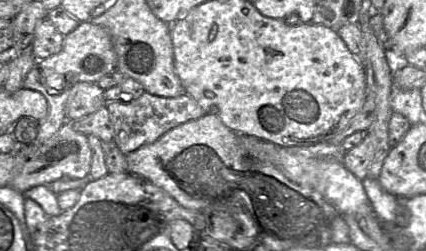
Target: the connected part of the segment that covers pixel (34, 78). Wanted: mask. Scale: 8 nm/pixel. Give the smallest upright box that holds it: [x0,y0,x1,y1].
[22,21,117,144]

